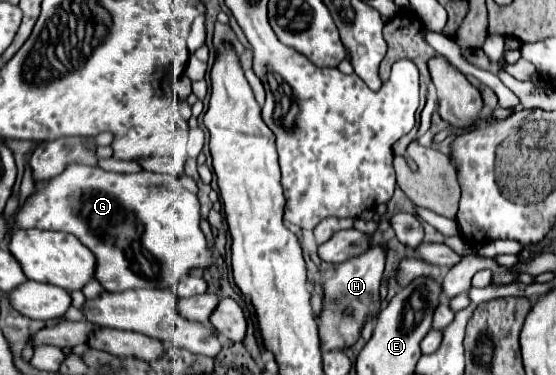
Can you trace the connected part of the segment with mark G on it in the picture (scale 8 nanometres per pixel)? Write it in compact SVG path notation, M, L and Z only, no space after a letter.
M70 165L66 167L64 173L60 173L58 177L54 177L52 181L48 181L46 185L42 183L38 187L38 193L32 195L24 207L20 209L20 213L16 215L16 229L48 229L48 231L64 231L70 233L74 237L78 237L98 259L98 269L94 269L94 277L98 279L98 283L106 289L106 291L128 291L128 289L154 289L154 287L172 287L178 285L178 281L188 275L192 269L210 269L216 261L214 251L208 247L206 235L200 229L200 203L198 197L194 193L188 193L180 181L170 175L160 175L160 173L152 173L152 171L140 171L134 175L122 175L122 173L108 173L100 167L86 167L86 165Z

